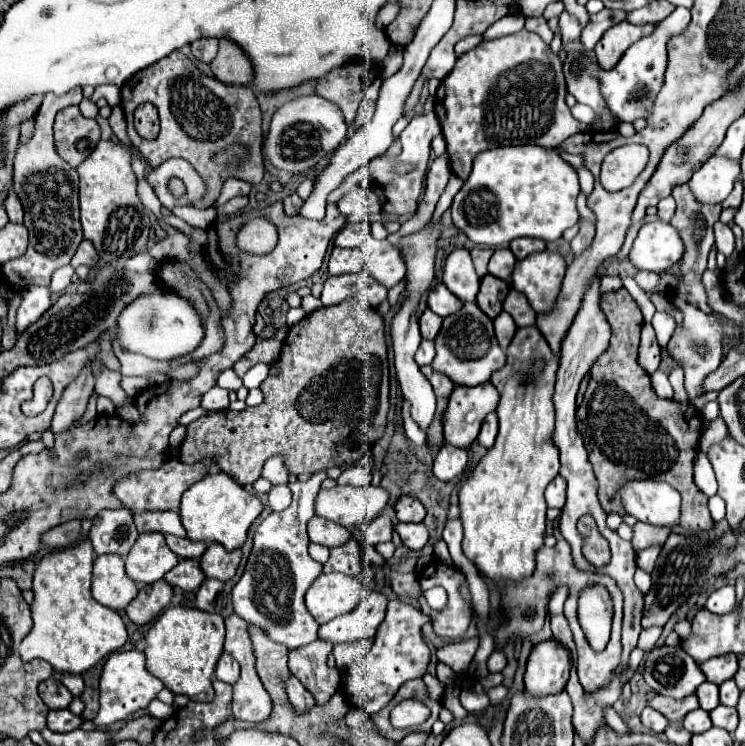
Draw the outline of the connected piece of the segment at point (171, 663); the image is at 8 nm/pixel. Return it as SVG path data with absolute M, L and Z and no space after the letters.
M173 606L167 608L145 636L147 668L157 676L173 694L185 694L191 700L211 702L213 686L211 676L223 654L225 622L215 612L203 612L197 608Z

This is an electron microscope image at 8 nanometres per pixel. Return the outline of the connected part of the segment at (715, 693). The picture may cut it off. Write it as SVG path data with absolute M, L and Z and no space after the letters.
M705 682L703 686L697 688L697 698L699 698L699 706L703 710L713 710L715 706L719 706L719 690L717 690L717 684L713 682Z

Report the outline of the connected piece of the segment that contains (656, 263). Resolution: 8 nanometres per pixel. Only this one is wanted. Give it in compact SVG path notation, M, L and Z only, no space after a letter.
M661 220L643 224L629 252L631 262L639 270L649 270L657 274L677 264L681 256L683 256L683 242L677 230Z

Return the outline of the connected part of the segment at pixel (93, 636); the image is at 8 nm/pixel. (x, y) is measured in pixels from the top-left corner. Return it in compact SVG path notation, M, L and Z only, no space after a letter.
M85 519L81 525L85 537L81 544L49 552L39 560L33 578L33 628L19 646L21 658L25 662L33 658L47 660L57 674L83 674L127 642L127 628L121 616L91 596L93 548L88 534L92 522Z

